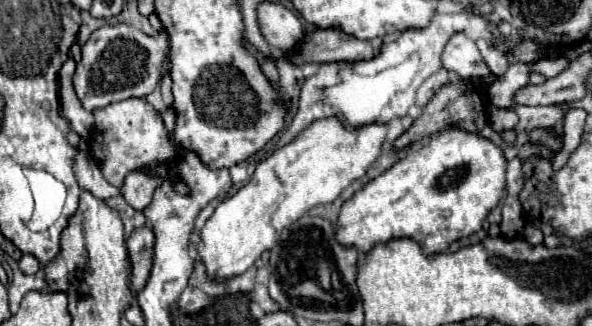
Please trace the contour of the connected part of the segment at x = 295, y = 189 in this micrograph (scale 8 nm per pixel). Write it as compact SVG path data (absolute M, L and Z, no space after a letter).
M329 117L311 123L291 143L263 159L251 181L235 195L223 199L199 233L195 249L207 269L207 277L225 281L243 275L263 251L277 245L285 227L295 223L311 207L335 201L381 155L385 133L385 125L371 123L359 129L347 129L337 117Z

